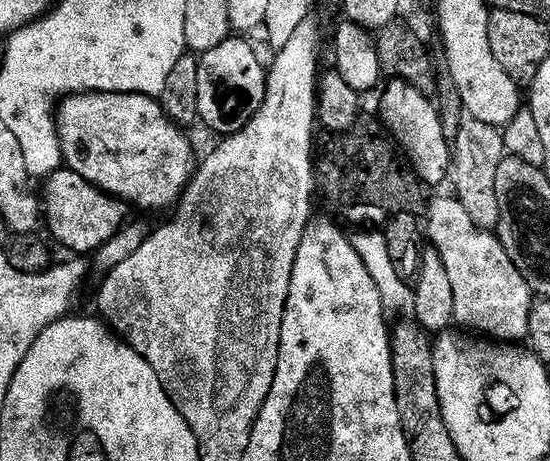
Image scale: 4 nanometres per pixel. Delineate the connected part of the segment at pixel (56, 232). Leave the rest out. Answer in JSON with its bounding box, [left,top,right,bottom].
[42,167,126,255]

